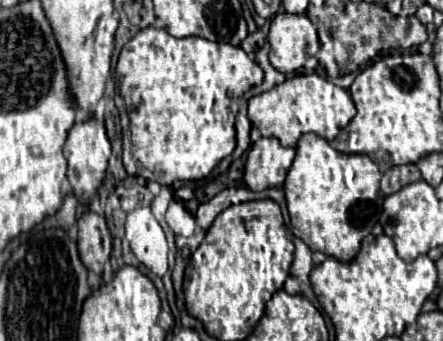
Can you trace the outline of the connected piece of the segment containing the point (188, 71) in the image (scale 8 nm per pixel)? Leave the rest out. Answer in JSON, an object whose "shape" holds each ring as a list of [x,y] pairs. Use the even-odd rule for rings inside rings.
{"shape":[[[146,27],[138,31],[124,47],[116,65],[116,107],[122,125],[122,159],[130,175],[172,185],[174,181],[204,179],[236,147],[232,103],[250,87],[260,85],[262,69],[240,47],[212,43],[202,37],[176,39],[166,29]]]}

